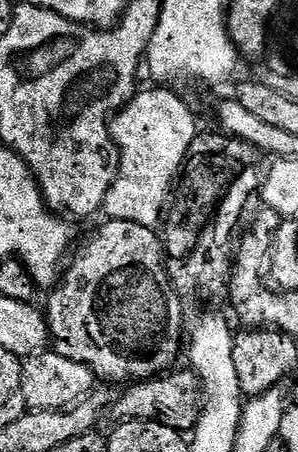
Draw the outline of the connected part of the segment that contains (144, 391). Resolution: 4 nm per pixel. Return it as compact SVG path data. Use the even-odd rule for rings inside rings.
M172 370L167 374L153 376L151 380L141 380L128 386L132 388L126 389L124 397L121 400L119 397L111 405L110 416L113 416L113 421L158 422L162 426L170 426L175 432L181 434L191 433L200 420L200 409L204 406L204 393L195 372L176 371Z

